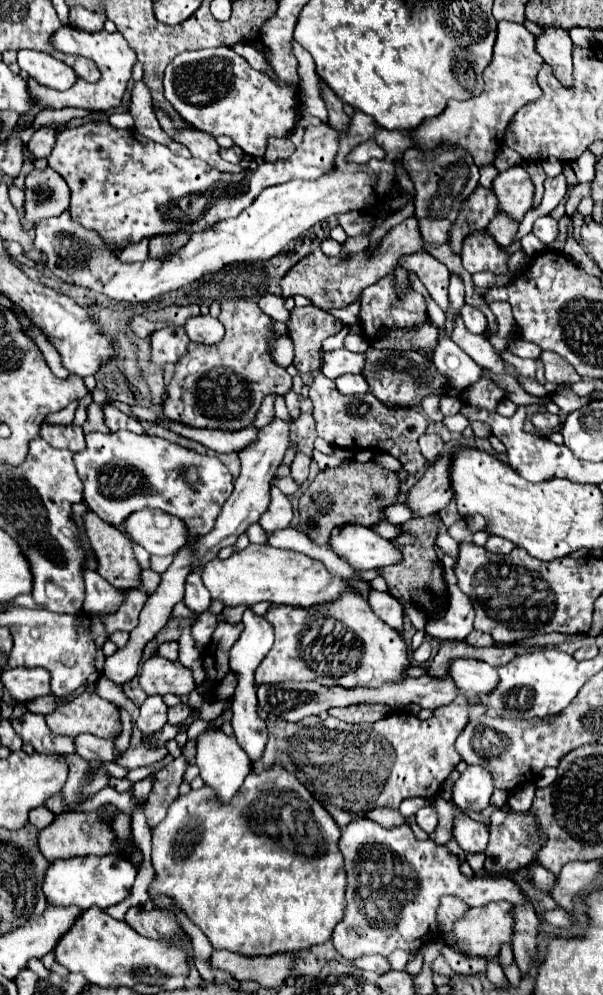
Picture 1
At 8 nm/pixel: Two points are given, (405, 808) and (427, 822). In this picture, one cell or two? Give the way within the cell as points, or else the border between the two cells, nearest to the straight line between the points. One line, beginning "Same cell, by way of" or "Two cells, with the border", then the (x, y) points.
Two cells, with the border (415, 816), (418, 810), (421, 810), (429, 803)

